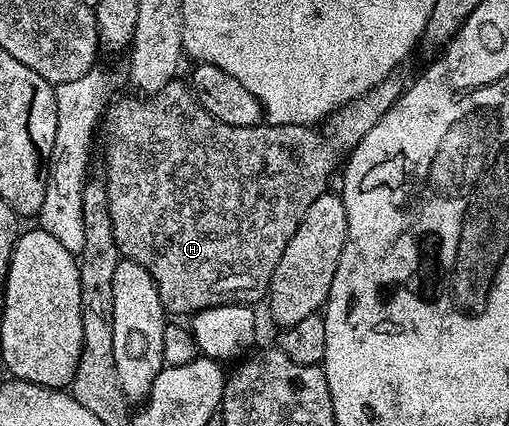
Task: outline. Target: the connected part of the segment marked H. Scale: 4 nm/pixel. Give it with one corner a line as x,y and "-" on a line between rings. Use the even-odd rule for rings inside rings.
409,65
396,67
390,75
383,77
383,81
379,81
379,85
375,85
369,89
367,93
363,93
359,99
351,101
347,105
343,105
337,111
333,112
328,119
324,120
323,126
320,129
313,125
302,125
299,123
288,123
287,125
258,125
255,127
236,127
235,125
227,125
223,121
211,117
211,113
207,113
207,109
200,107
200,105
197,104
197,99
193,96
193,92
190,91
188,86
181,81
174,81
167,85
163,85
163,89
159,89
154,95
148,97
121,99
117,104
114,102
112,106
104,112
103,122
100,124
99,131
100,134
101,132
105,134
105,175
103,175
103,182
106,187
107,201
109,202
109,213
111,217
111,225
113,226
113,241
117,244
118,252
120,252
124,258
135,261
139,265
143,265
143,269
147,269
147,273
151,273
151,277
159,289
161,303
165,306
165,310
170,316
185,317
181,315
186,315
186,317
189,317
198,311
207,310
209,307
223,306
225,304
256,305
255,303
259,302
260,299
262,302
262,300
266,298
269,289
269,282
275,273
275,265
279,265
279,257
283,257
283,249
287,249
287,241
291,241
291,237
295,237
295,229
299,229
299,225
303,221
307,209
311,209
311,203
320,195
326,194
328,187
325,186
328,185
329,178
333,175
333,170
335,170
336,167
338,170
339,164
346,158
346,156
348,156
349,152
357,148
359,141
363,141
363,137
367,137
367,132
371,130
371,125
375,125
375,121
379,121
379,117
383,117
383,113
387,113
387,109
391,109
391,105
395,105
395,101
405,91
405,88
409,86
414,75
415,71
412,71
412,69
409,68

